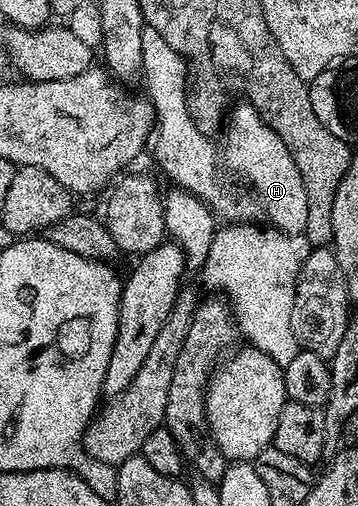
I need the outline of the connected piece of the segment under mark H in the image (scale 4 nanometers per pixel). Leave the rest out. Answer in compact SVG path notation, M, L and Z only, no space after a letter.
M145 27L142 34L142 80L148 83L146 95L152 102L152 109L156 112L156 127L154 129L154 144L156 140L156 160L160 168L172 179L175 187L183 188L185 192L193 192L199 200L204 201L217 217L228 222L263 222L278 231L289 233L303 233L308 227L308 199L302 182L302 174L282 138L274 134L264 119L256 113L256 107L247 102L233 107L230 119L226 124L224 136L224 168L244 179L248 188L239 188L228 181L224 168L220 165L220 156L212 145L213 137L198 130L194 118L188 109L188 70L186 61L173 48L166 46L166 42L158 34L158 30Z

